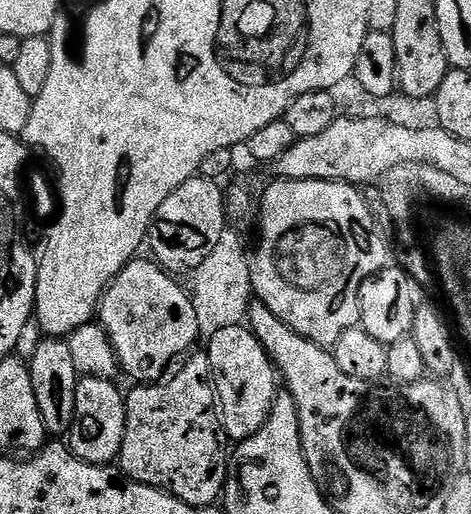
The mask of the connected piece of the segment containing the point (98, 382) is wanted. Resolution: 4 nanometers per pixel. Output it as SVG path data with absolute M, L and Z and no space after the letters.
M97 376L77 379L74 394L74 419L66 433L66 443L79 460L91 464L111 465L122 450L122 438L126 434L126 396L116 382Z

